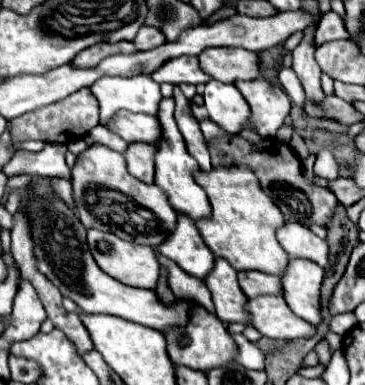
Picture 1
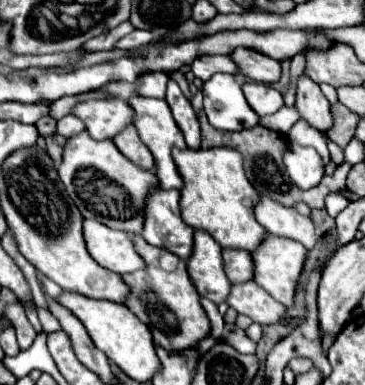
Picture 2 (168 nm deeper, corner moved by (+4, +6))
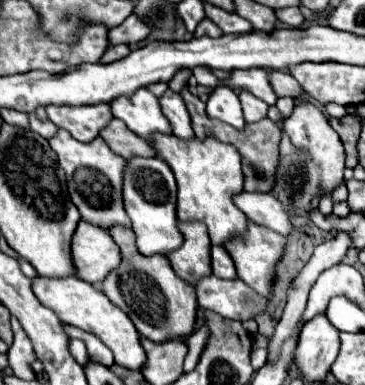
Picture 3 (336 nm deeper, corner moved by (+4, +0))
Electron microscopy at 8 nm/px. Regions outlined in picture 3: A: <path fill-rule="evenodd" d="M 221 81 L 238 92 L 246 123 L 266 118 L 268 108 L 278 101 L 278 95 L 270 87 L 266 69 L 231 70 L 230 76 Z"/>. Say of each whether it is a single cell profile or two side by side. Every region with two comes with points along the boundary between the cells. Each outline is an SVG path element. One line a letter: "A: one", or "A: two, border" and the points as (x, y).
A: two, border (238, 92), (240, 90), (249, 91), (269, 106)

